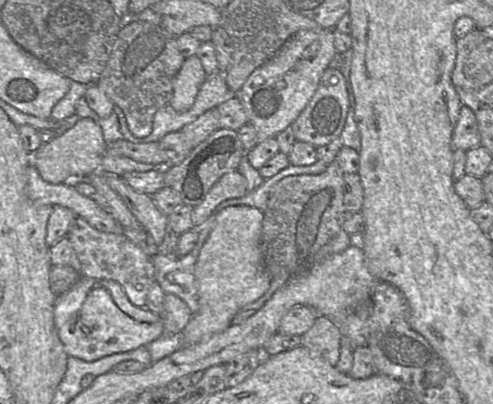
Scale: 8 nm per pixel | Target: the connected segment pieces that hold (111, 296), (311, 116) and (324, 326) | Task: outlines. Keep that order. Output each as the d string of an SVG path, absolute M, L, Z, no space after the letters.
M81 275L68 291L57 295L54 323L67 355L84 361L146 347L165 334L161 315L132 304L120 284Z
M327 67L322 73L313 96L289 126L296 141L307 142L315 147L320 147L339 137L345 125L348 109L349 100L345 79L339 69Z
M318 316L313 326L301 335L301 345L335 366L340 359L342 335L338 324L328 316Z

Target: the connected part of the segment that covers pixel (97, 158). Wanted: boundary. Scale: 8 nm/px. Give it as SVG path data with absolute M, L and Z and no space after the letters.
M79 118L75 125L60 135L44 141L41 147L29 153L29 165L34 166L41 177L51 183L74 185L84 176L97 173L106 155L107 142L100 126L90 118Z

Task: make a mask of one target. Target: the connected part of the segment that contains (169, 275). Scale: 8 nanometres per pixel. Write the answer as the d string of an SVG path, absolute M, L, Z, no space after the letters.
M215 212L204 221L202 230L198 230L198 241L192 253L177 256L171 253L158 253L152 257L155 268L155 280L165 294L173 294L182 299L195 313L199 309L198 288L194 275L195 263L202 246L214 228Z

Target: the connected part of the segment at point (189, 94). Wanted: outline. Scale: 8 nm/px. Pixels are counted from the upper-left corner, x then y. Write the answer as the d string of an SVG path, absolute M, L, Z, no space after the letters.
M194 55L186 58L175 79L170 106L177 112L191 108L207 74L199 58Z

